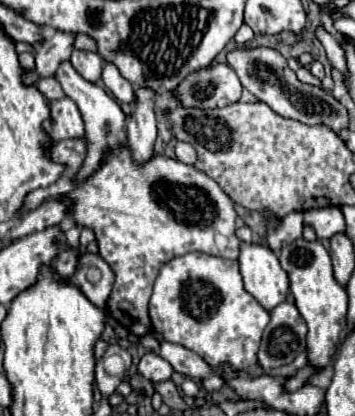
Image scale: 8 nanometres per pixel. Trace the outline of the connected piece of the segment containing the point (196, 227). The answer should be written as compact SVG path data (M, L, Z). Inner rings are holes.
M68 139L52 145L52 159L64 163L66 171L58 183L48 189L28 193L24 209L34 209L46 199L72 201L76 225L90 227L96 233L100 255L116 273L114 289L108 299L108 313L132 335L144 337L152 331L148 317L148 299L154 279L164 263L188 251L236 259L238 243L234 235L236 211L232 199L222 187L194 165L180 163L174 157L152 155L146 163L132 159L128 147L114 149L110 159L86 183L74 183L78 167L86 157L86 139Z

